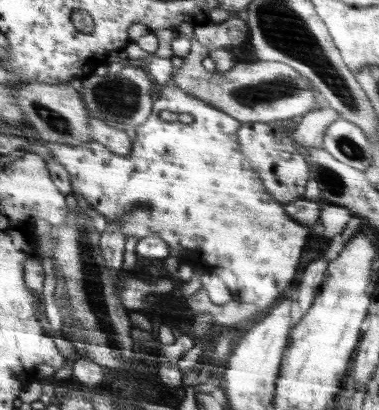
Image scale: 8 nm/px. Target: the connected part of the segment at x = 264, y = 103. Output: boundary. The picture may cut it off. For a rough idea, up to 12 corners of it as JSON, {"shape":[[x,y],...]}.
{"shape":[[192,24],[177,82],[242,123],[315,111],[309,78],[280,62],[206,71]]}

